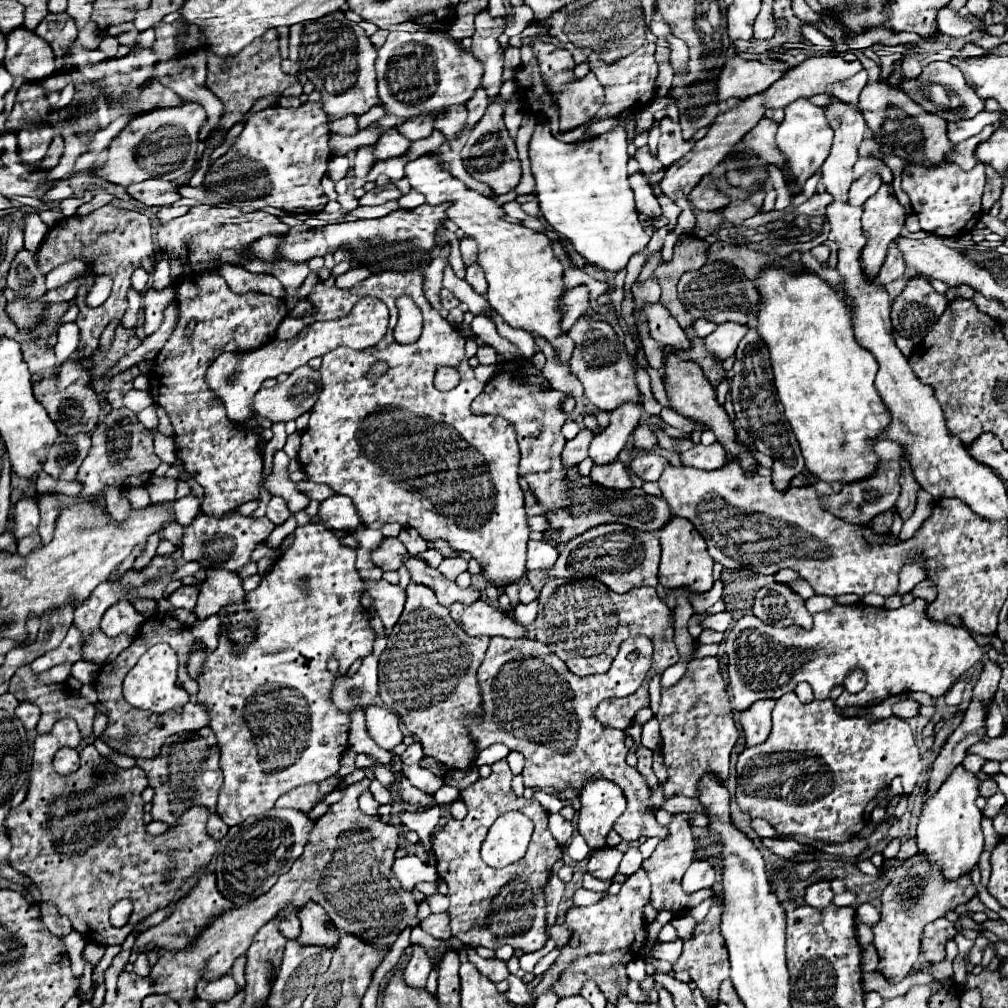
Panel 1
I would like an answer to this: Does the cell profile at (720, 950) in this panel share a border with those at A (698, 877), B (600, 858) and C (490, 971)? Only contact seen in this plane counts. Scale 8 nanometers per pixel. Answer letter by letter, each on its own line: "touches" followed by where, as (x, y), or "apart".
A: apart
B: apart
C: apart

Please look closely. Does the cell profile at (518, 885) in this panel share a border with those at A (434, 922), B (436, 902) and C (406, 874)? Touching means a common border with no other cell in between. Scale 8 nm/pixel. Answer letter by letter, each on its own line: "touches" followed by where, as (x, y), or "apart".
A: touches (449, 923)
B: touches (449, 903)
C: touches (436, 871)

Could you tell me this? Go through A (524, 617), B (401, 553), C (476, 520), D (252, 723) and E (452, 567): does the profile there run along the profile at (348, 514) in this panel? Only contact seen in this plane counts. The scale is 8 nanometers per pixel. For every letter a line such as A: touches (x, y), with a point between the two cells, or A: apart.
A: apart
B: apart
C: touches (354, 505)
D: touches (328, 526)
E: apart

